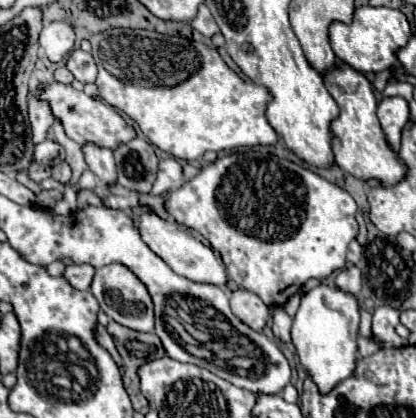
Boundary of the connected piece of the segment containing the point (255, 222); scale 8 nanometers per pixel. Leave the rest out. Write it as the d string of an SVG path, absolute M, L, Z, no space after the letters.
M237 152L237 154L229 154L229 156L217 158L215 162L207 164L205 168L201 168L201 172L199 172L193 180L185 182L179 190L169 192L167 210L169 210L169 214L171 214L177 222L181 222L181 224L185 224L187 228L193 228L193 230L197 230L201 236L205 236L205 238L211 242L213 250L221 254L223 264L227 266L227 276L229 276L233 282L237 282L241 288L255 292L267 306L271 306L271 304L285 304L287 298L293 296L295 292L299 292L299 288L301 288L309 278L325 280L325 278L329 278L333 272L343 270L343 268L345 268L345 262L347 262L347 260L345 260L347 246L349 246L349 242L357 236L357 230L359 230L357 220L355 220L357 204L355 204L355 200L353 200L345 190L339 190L339 186L327 182L327 180L321 178L319 174L315 174L315 172L311 172L311 170L307 170L307 168L295 164L295 162L289 162L289 160L271 156L271 154L261 154L261 152Z

